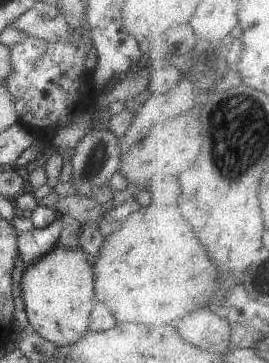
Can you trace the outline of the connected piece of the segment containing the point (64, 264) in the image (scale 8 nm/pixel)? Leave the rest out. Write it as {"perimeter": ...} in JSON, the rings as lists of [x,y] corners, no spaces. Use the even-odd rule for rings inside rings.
{"perimeter":[[[58,244],[23,272],[21,291],[30,326],[56,346],[72,344],[89,330],[91,312],[98,304],[91,260],[81,248]]]}

